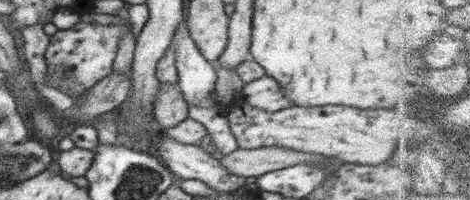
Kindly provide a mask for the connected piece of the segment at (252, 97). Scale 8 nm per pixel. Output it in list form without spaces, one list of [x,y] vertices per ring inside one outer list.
[[[264,75],[244,85],[241,97],[251,106],[264,111],[275,112],[291,106],[291,101],[284,97],[282,89],[278,87],[273,77]]]

